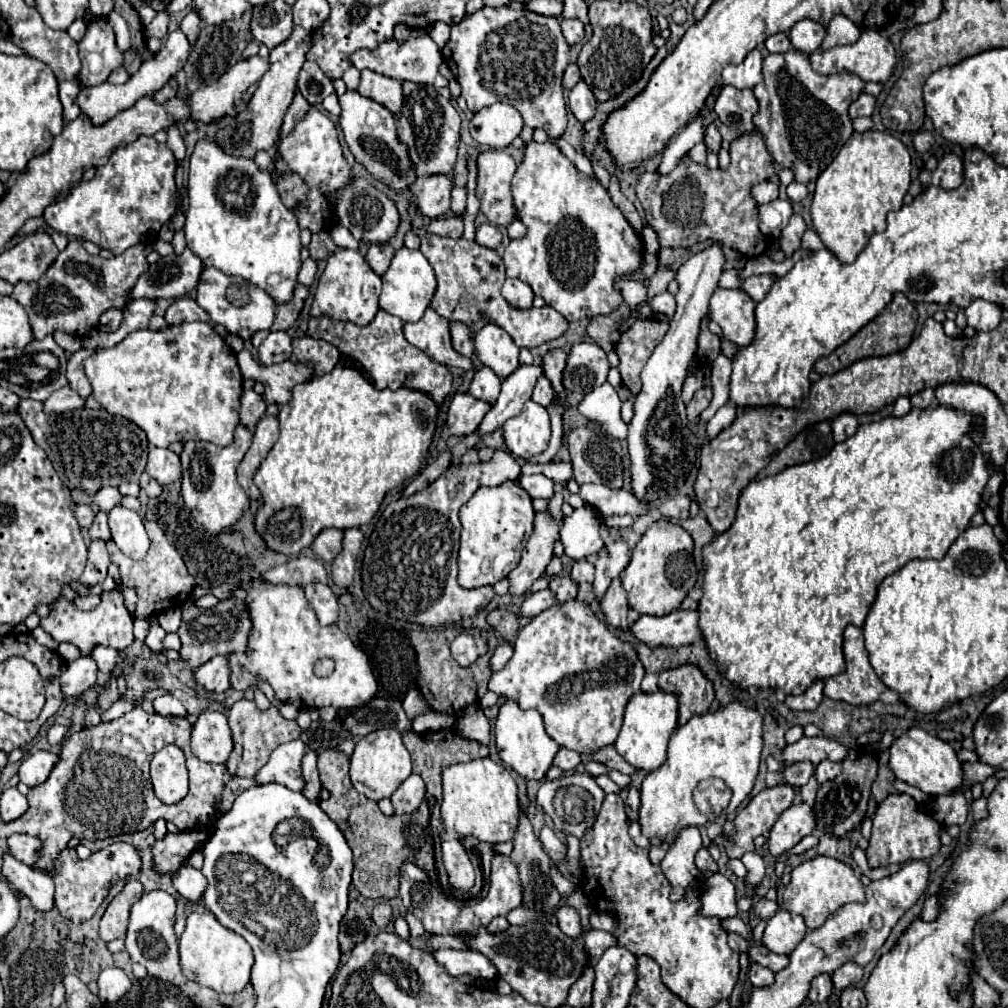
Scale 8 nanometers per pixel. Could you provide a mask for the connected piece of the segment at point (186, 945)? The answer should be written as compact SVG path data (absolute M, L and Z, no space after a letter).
M193 911L187 917L185 931L179 939L179 955L181 969L191 981L219 993L237 993L249 983L253 967L253 951L249 943L241 935L225 929L211 911Z

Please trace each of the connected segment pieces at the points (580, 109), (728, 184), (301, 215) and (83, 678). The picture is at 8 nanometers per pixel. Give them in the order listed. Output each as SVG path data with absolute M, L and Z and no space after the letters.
M579 81L571 91L569 91L569 107L573 111L573 115L585 123L585 119L593 117L595 111L595 95L591 93L591 89L587 87L585 81Z
M749 133L731 143L729 169L711 171L685 155L669 175L643 173L637 185L637 197L645 207L647 223L659 233L661 247L689 247L711 239L747 257L759 257L767 251L769 237L759 231L759 205L751 195L751 187L775 175L773 165L763 137Z
M311 107L307 115L291 129L291 133L279 141L279 155L285 161L287 171L299 175L309 189L305 205L297 205L293 209L299 219L299 227L309 229L311 233L331 231L339 223L335 211L337 199L351 181L351 169L343 157L335 123L321 109Z
M79 657L77 661L69 663L61 675L61 689L63 695L83 695L97 679L97 663L93 657Z

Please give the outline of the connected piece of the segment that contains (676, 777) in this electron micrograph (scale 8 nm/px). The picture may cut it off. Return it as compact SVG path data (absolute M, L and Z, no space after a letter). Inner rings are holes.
M731 703L715 713L693 717L687 725L679 727L669 739L667 761L657 771L649 773L641 783L641 807L637 821L643 835L651 841L651 845L661 845L663 841L671 845L681 829L705 825L707 817L697 811L693 803L693 789L699 781L709 777L723 779L731 789L733 797L727 805L727 815L733 813L753 789L761 749L763 717L741 703Z

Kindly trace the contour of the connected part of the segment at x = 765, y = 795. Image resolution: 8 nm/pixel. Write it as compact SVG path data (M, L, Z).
M787 783L767 787L759 795L755 795L749 805L733 819L735 833L731 837L723 837L725 853L731 859L741 859L745 853L753 851L753 839L767 835L777 817L793 805L793 799L795 789Z

